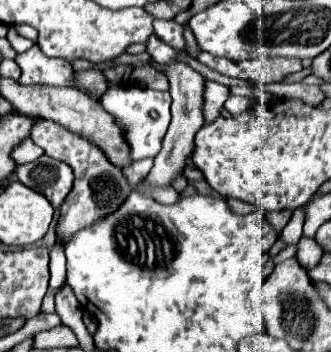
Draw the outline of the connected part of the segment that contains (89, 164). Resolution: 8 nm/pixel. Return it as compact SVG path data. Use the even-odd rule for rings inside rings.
M39 120L35 128L31 130L31 140L43 148L43 152L51 158L57 158L65 164L69 164L75 172L75 184L65 198L65 204L61 206L61 216L59 216L59 226L57 226L57 238L63 242L69 242L75 230L85 228L87 224L93 224L99 220L99 216L107 216L107 212L113 212L125 198L127 192L131 190L129 184L125 182L121 168L113 166L99 148L93 144L87 144L87 140L81 140L81 136L75 136L73 132L67 132L63 126L51 122L51 120Z

